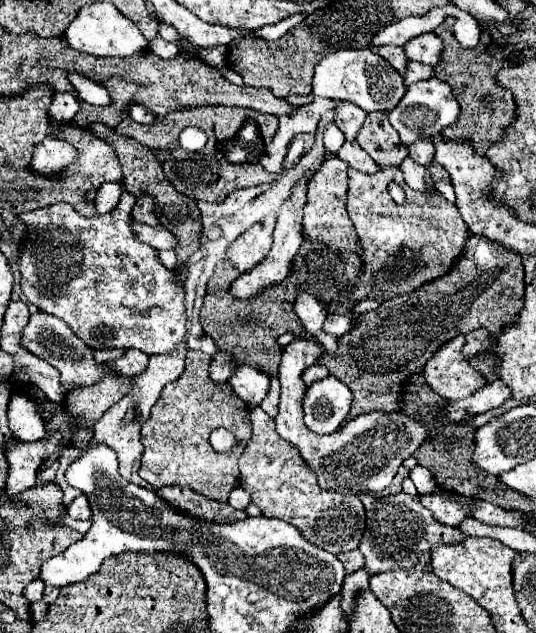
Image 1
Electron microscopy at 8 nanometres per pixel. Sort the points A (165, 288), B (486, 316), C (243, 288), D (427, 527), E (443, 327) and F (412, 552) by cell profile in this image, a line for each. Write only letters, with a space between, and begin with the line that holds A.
A
B E
C
D F

